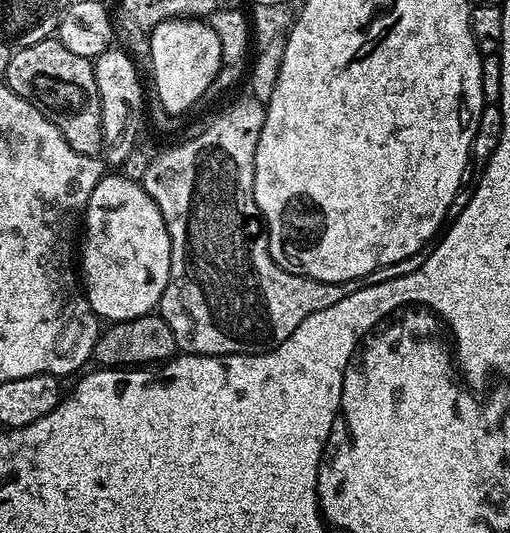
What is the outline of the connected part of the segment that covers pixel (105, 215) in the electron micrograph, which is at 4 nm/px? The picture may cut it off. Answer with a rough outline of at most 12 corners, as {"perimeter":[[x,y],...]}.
{"perimeter":[[102,175],[83,213],[83,296],[150,315],[171,274],[159,206]]}

